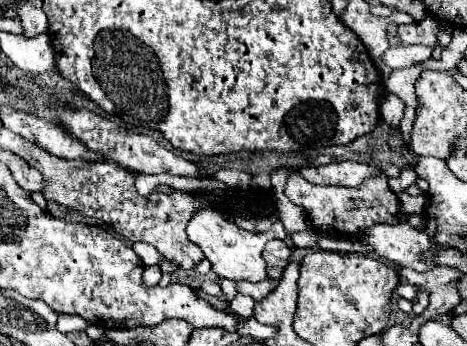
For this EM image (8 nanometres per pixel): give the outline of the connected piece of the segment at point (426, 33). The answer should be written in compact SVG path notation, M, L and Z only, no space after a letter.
M423 18L419 24L411 24L411 26L399 26L397 28L397 36L401 46L411 46L411 44L423 44L429 48L435 48L437 44L437 34L439 34L439 26L433 18Z

